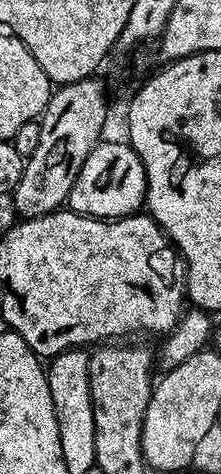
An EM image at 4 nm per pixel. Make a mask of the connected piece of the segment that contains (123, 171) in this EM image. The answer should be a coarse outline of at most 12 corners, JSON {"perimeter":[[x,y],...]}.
{"perimeter":[[101,141],[67,205],[115,220],[146,200],[144,165],[130,142]]}

